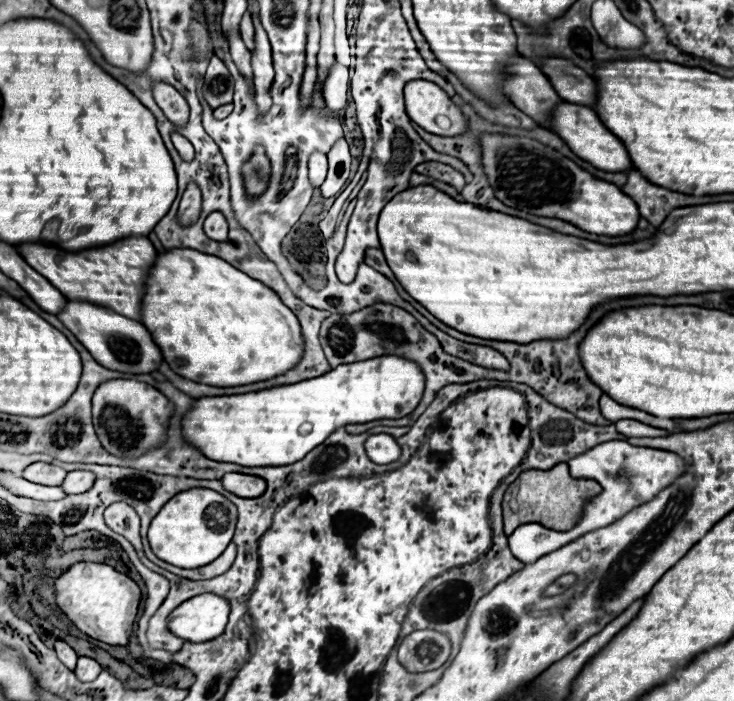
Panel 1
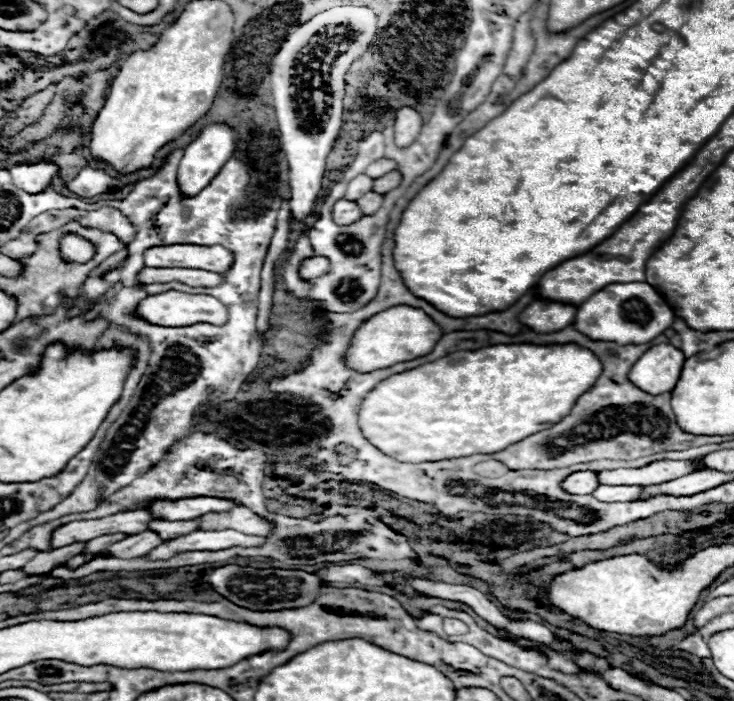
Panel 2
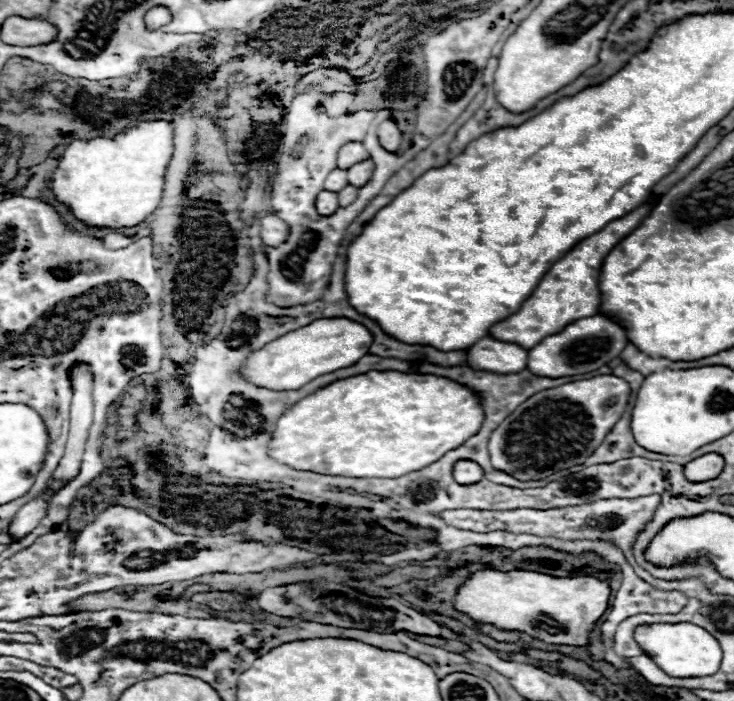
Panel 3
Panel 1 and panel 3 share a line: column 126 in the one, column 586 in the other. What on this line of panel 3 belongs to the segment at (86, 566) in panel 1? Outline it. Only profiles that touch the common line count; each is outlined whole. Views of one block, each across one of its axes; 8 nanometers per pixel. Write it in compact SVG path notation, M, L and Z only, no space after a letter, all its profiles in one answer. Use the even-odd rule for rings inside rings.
M478 570L472 572L454 596L454 608L472 620L492 624L500 630L526 632L548 644L586 646L588 632L606 612L610 586L592 576L552 578L528 570Z

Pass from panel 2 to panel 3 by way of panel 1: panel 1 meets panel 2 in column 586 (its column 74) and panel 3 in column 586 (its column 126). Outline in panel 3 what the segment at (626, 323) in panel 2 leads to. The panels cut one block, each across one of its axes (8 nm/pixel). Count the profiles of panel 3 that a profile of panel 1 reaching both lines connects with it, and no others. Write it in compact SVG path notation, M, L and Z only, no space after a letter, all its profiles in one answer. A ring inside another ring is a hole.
M596 314L584 320L576 320L574 324L568 324L564 332L556 336L548 336L548 340L542 340L540 344L536 344L536 348L528 352L526 368L536 376L546 376L546 378L586 374L618 358L620 352L626 348L626 344L628 344L626 332L612 320Z

